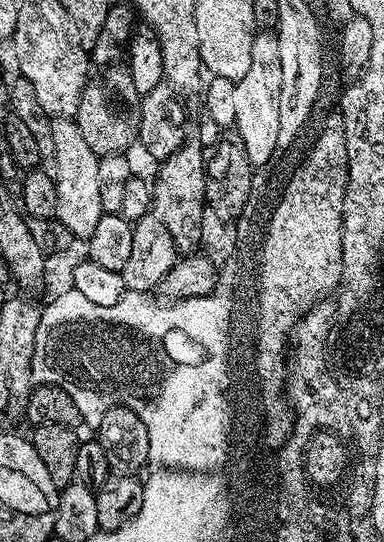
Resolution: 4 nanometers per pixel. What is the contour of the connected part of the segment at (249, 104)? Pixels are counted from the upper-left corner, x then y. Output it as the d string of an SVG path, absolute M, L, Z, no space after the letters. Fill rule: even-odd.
M269 31L256 34L253 41L250 69L233 87L232 108L235 111L234 130L249 164L264 167L271 162L279 137L279 95L282 69L276 36Z

